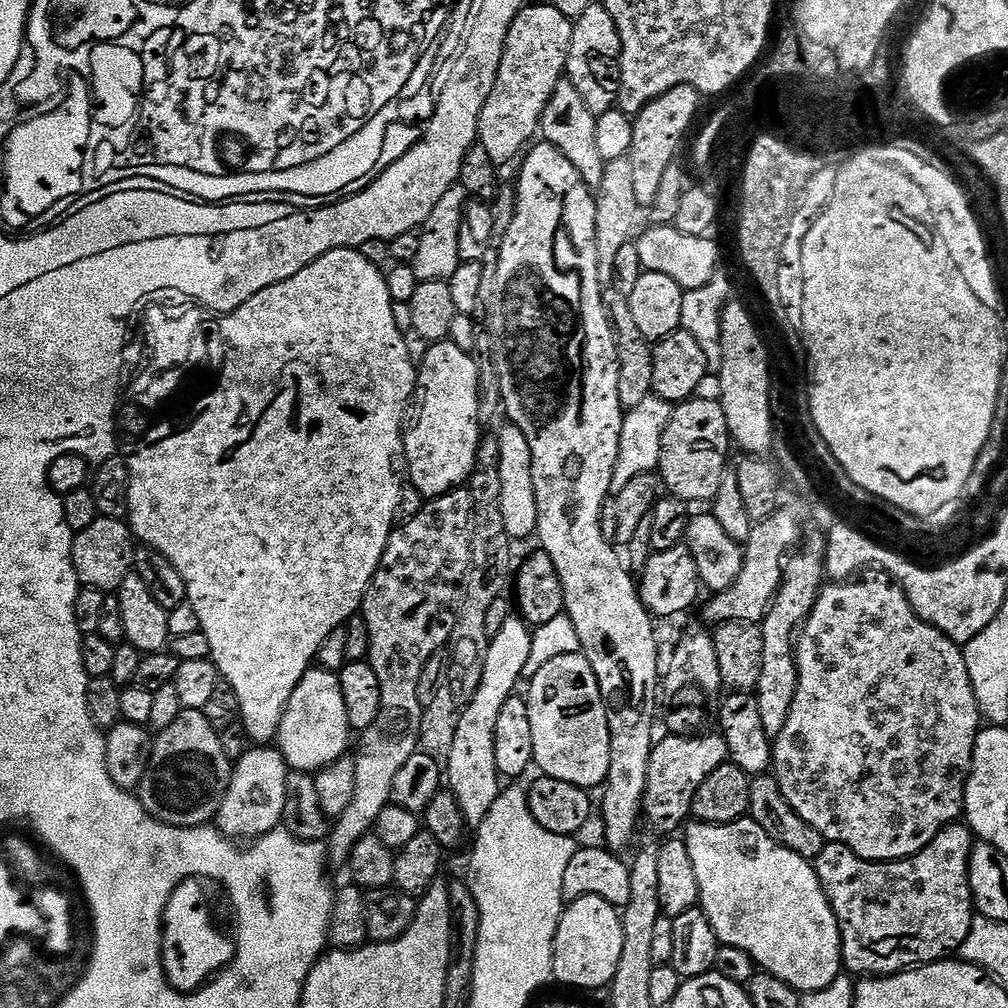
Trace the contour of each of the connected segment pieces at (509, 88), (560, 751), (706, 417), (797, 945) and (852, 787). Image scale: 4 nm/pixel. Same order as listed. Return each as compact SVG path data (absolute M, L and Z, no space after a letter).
M551 2L531 4L520 9L510 34L506 34L498 78L490 98L486 98L486 106L482 106L476 131L482 150L490 154L490 162L497 166L505 166L516 155L519 157L537 139L542 114L558 82L566 76L573 21Z
M580 652L546 662L527 685L530 727L534 733L534 764L543 775L585 790L599 789L610 770L610 726L600 683L592 663Z
M693 398L675 405L672 421L662 434L658 476L663 487L665 484L671 495L687 500L689 505L707 505L718 494L729 471L728 444L730 448L726 414L719 400Z
M750 818L729 824L692 822L687 825L682 839L690 850L694 874L698 877L699 907L703 908L706 918L710 918L710 926L714 926L721 945L746 950L757 969L782 978L782 982L801 994L822 990L842 975L840 927L818 882L816 869L809 861L783 848Z
M877 571L875 574L864 574L859 578L853 578L847 582L832 582L821 588L820 597L816 599L814 610L808 615L803 628L798 633L798 639L794 644L794 651L796 654L796 669L798 670L798 686L794 694L794 706L790 706L790 714L786 718L786 726L782 726L782 734L774 737L774 747L772 750L772 768L774 769L778 786L786 798L786 802L790 802L790 806L794 806L798 818L802 818L802 822L810 822L810 826L814 826L814 830L818 830L818 834L822 834L827 843L846 846L850 850L854 850L854 854L858 854L858 858L887 862L890 860L905 860L911 856L916 856L926 846L930 846L930 842L934 842L936 835L946 825L957 823L964 811L964 791L966 790L968 775L972 769L974 742L982 727L982 717L978 710L978 702L974 698L974 686L970 686L970 674L966 670L966 658L964 657L963 647L955 644L950 638L946 638L946 634L942 634L934 626L930 626L912 609L904 593L904 588L898 580L892 579L887 572Z

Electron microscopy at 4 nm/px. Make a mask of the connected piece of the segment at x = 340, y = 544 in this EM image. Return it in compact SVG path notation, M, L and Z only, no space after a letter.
M335 248L333 252L326 253L310 266L306 266L294 278L286 278L286 282L278 282L278 286L270 286L266 290L255 292L254 298L250 298L250 302L238 306L238 310L233 312L213 314L201 307L196 312L184 312L184 316L176 316L176 312L168 312L168 316L148 316L148 340L152 340L152 352L148 352L148 368L144 368L144 372L140 372L140 380L136 380L136 384L125 383L120 394L120 402L116 409L116 430L119 447L122 449L124 459L128 461L128 469L130 470L130 506L126 517L127 523L131 527L133 537L143 547L158 550L158 554L170 558L170 562L182 574L188 591L187 603L194 606L194 610L198 614L200 631L204 632L206 639L210 641L210 659L216 665L223 680L234 688L240 708L240 719L244 722L244 729L249 741L256 746L268 746L277 739L284 711L290 702L290 694L294 694L298 682L302 682L308 669L313 667L314 661L320 655L322 642L326 642L326 638L333 630L345 627L348 619L361 611L366 590L382 562L382 554L386 550L388 540L392 537L392 529L397 523L395 511L402 480L396 477L396 460L398 464L402 456L406 413L409 411L412 397L416 394L418 366L410 358L410 350L406 350L406 336L403 331L400 333L400 328L396 325L395 310L397 311L390 298L385 273L381 269L375 268L370 262L366 262L366 258L362 258L359 250Z

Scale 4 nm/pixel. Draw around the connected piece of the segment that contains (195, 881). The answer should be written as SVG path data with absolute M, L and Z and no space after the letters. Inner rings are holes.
M206 870L181 877L174 894L165 898L158 918L156 956L159 959L159 974L165 976L168 991L175 993L176 997L182 998L183 1001L193 1001L203 996L208 992L212 979L219 976L220 971L227 968L228 963L236 956L236 937L239 936L240 930L228 930L226 924L218 924L218 922L240 922L240 920L228 920L228 918L240 918L236 903L237 895L232 888L229 888L228 883L218 882Z

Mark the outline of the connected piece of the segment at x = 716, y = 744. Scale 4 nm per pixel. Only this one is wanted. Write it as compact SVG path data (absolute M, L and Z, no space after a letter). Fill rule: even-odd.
M664 734L652 746L650 754L650 774L644 791L643 815L664 834L676 834L689 823L692 816L694 794L698 786L718 770L718 766L729 763L728 747L719 734L699 736L674 736ZM680 828L680 829L679 829ZM678 831L678 832L676 832Z

